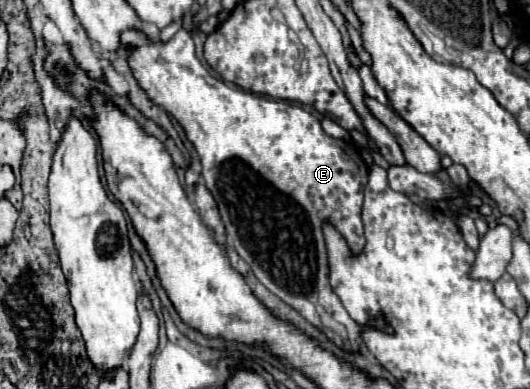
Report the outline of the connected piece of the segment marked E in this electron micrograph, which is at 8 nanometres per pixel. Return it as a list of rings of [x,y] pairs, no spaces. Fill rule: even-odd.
[[[180,29],[166,43],[160,43],[146,33],[124,31],[122,45],[128,51],[128,61],[134,77],[138,79],[150,101],[168,111],[184,127],[188,141],[194,145],[202,163],[204,185],[218,203],[228,239],[240,259],[250,265],[258,281],[268,291],[294,307],[308,323],[318,327],[340,349],[344,349],[346,345],[340,333],[334,329],[334,323],[344,327],[348,339],[358,351],[356,341],[362,337],[364,325],[356,323],[346,313],[340,299],[330,287],[322,233],[322,225],[332,223],[334,229],[346,239],[352,255],[360,255],[364,249],[362,199],[368,181],[368,167],[362,163],[356,149],[352,153],[352,147],[346,149],[344,141],[326,135],[320,119],[298,105],[246,91],[222,79],[214,79],[198,61],[194,53],[194,41],[186,29]]]

